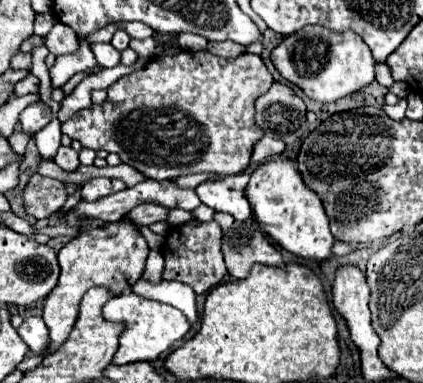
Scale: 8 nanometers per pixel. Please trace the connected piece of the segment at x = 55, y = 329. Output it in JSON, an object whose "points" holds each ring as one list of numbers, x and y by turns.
{"points":[[120,220,114,224,108,224,104,228,88,228,78,238,72,238,60,252,58,252,58,266,60,266,60,278,56,288,46,296,42,320,48,326,50,342,44,354,56,352,64,340,68,338,76,318,80,300,92,286,102,286,110,290,114,296,120,296,122,290,134,286,134,282,142,276,144,264,148,256,148,244,140,236,138,226,130,224,128,220]]}

